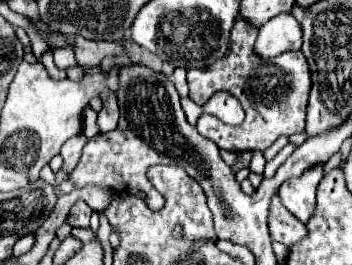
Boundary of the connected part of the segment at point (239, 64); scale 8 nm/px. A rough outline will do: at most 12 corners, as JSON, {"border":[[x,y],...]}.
{"border":[[234,21],[226,57],[188,71],[190,99],[234,95],[242,125],[200,117],[220,149],[266,149],[306,126],[300,51],[264,59]]}

